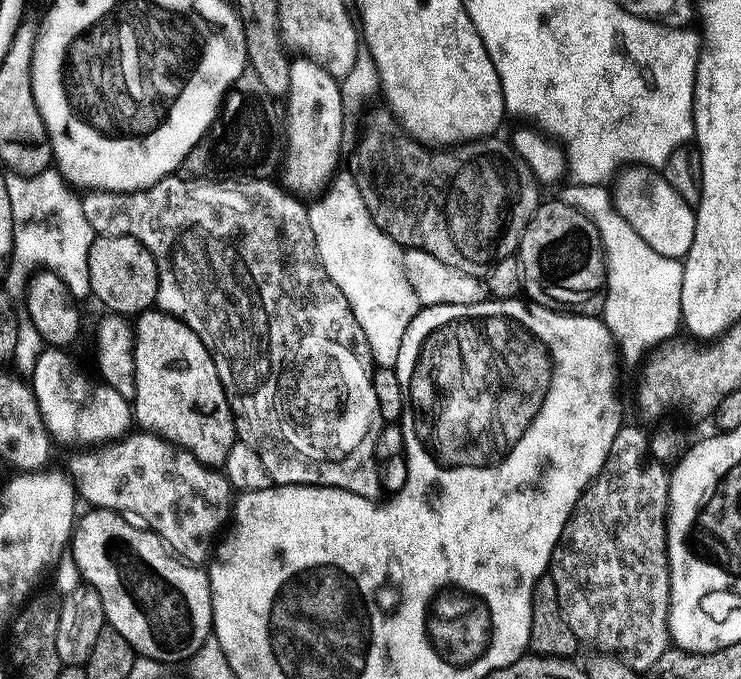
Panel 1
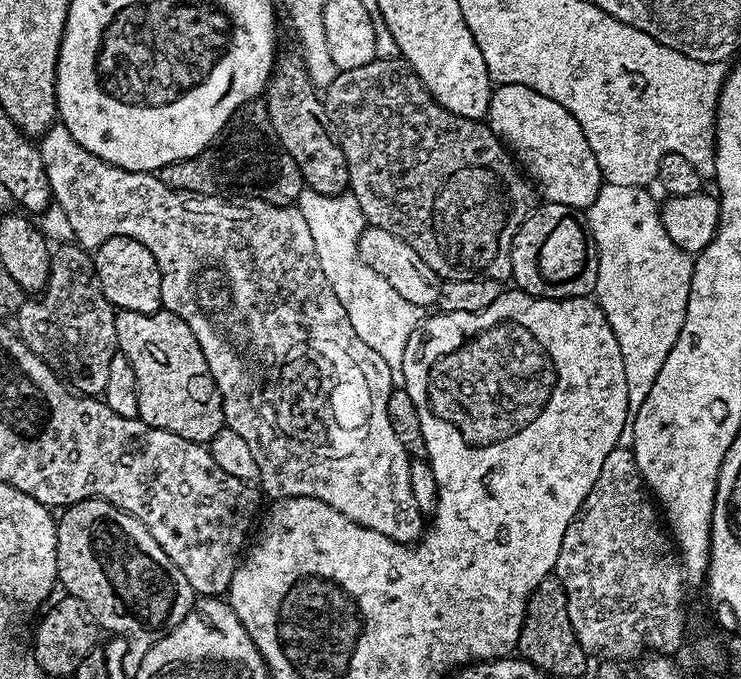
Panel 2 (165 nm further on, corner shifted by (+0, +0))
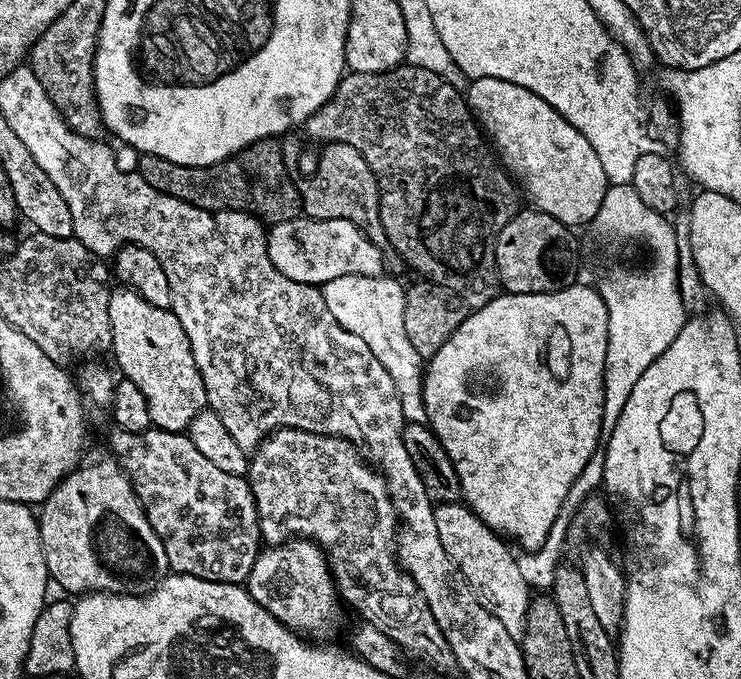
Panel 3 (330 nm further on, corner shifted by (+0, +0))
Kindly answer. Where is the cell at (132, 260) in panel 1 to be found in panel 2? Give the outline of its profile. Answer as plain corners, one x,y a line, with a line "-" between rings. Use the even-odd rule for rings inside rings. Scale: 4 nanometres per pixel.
111,236
94,250
94,271
102,294
121,312
150,314
161,311
162,274
158,262
142,242
129,236

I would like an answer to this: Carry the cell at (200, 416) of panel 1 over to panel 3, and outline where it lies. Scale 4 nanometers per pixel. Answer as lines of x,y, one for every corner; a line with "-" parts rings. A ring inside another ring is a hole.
116,286
110,294
110,330
111,355
116,355
123,379
142,390
152,427
167,432
187,430
197,414
208,408
208,395
182,322
169,309
150,306
132,288

